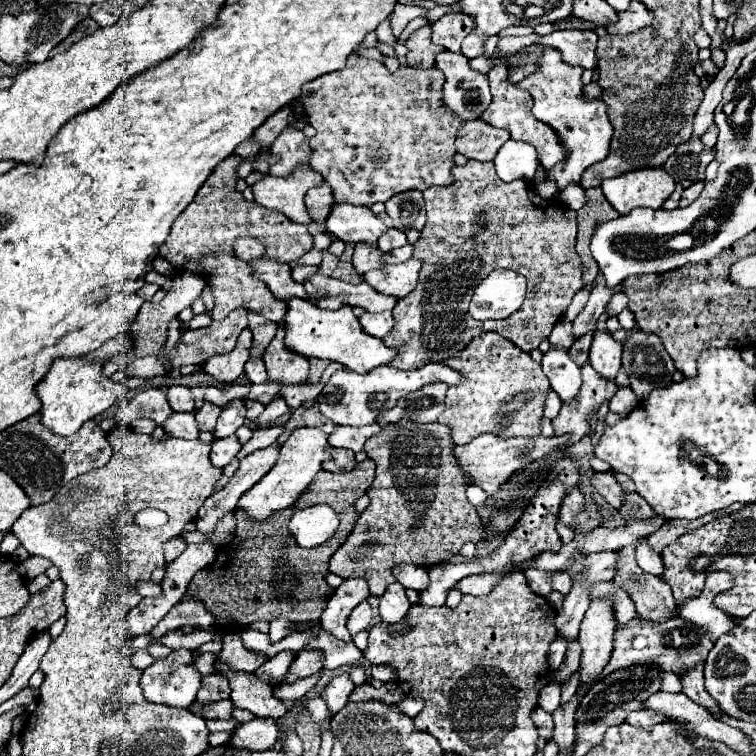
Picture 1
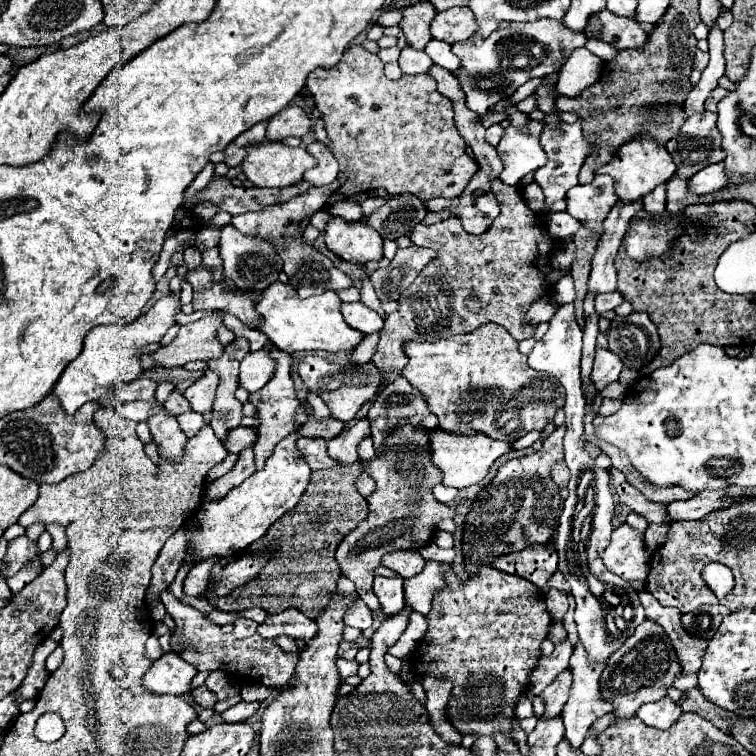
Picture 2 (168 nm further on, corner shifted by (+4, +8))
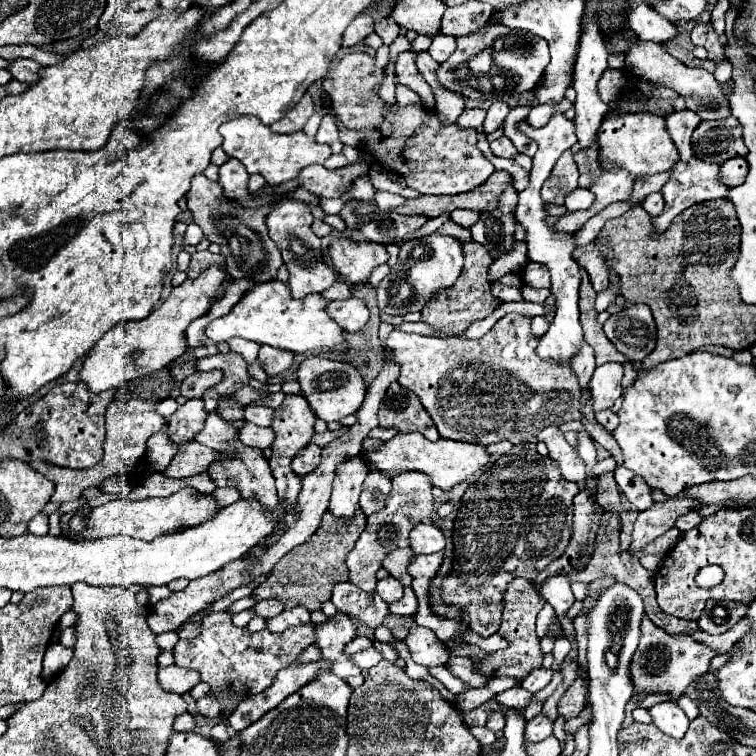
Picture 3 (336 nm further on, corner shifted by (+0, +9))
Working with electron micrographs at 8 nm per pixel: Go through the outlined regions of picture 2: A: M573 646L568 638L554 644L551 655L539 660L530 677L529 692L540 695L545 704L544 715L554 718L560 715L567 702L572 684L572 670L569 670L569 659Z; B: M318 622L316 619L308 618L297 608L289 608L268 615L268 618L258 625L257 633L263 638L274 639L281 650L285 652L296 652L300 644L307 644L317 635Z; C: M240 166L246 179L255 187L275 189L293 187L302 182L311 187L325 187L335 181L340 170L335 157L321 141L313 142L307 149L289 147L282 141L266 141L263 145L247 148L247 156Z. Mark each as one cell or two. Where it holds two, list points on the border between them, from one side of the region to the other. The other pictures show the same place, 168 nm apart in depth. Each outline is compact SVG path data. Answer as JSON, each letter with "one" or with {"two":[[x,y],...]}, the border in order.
{"A":{"two":[[567,668],[565,667],[540,695]]},"B":{"two":[[274,639],[278,635],[283,634],[294,638],[299,644]]},"C":{"two":[[307,149],[316,164],[303,175],[303,181]]}}

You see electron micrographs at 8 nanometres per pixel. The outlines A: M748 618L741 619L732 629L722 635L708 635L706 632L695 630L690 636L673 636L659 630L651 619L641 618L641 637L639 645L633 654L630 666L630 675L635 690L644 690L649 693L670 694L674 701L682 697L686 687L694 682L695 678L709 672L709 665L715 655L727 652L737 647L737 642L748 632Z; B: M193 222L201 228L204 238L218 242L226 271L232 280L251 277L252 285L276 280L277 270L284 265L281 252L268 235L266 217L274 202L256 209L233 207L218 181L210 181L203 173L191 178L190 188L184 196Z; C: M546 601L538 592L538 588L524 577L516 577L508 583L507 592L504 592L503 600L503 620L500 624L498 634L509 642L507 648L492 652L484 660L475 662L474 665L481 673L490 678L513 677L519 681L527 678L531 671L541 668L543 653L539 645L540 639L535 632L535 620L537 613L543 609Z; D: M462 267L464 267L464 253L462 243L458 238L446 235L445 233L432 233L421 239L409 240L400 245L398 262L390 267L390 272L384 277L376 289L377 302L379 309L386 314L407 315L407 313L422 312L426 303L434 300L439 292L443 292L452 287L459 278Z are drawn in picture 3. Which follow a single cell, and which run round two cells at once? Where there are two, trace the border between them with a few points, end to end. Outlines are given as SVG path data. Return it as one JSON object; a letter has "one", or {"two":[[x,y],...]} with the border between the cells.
{"A":{"two":[[689,636],[704,642],[718,653]]},"B":"one","C":"one","D":"one"}

